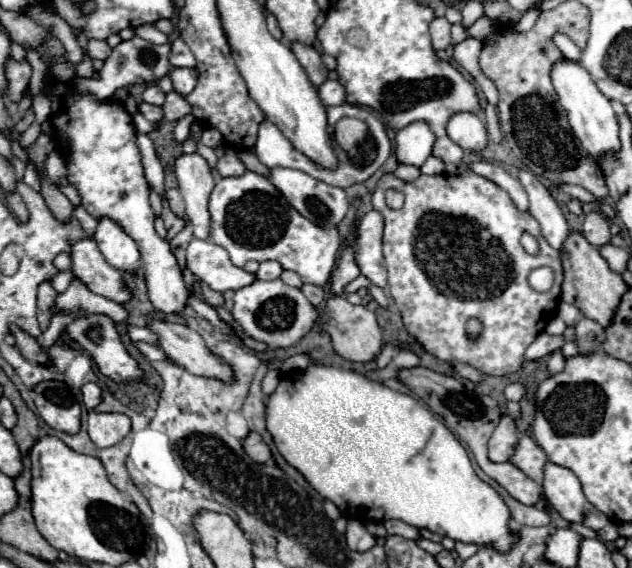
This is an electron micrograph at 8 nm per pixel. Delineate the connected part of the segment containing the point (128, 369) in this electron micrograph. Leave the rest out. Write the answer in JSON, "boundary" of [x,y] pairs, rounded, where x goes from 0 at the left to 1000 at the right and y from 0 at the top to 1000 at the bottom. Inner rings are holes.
{"boundary":[[[168,555],[127,558],[104,576],[104,586],[111,597],[123,600],[146,625],[155,650],[168,664],[180,671],[222,667],[225,653],[218,650],[218,639],[199,621],[196,607],[190,604],[190,590],[174,558]],[[142,579],[158,579],[158,600],[149,600],[139,590]]]}

